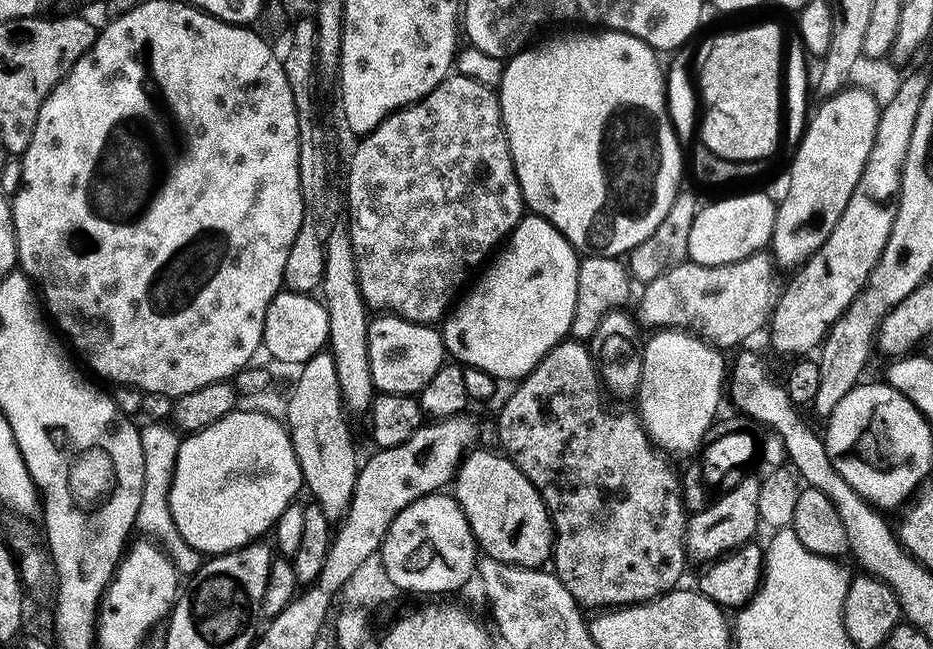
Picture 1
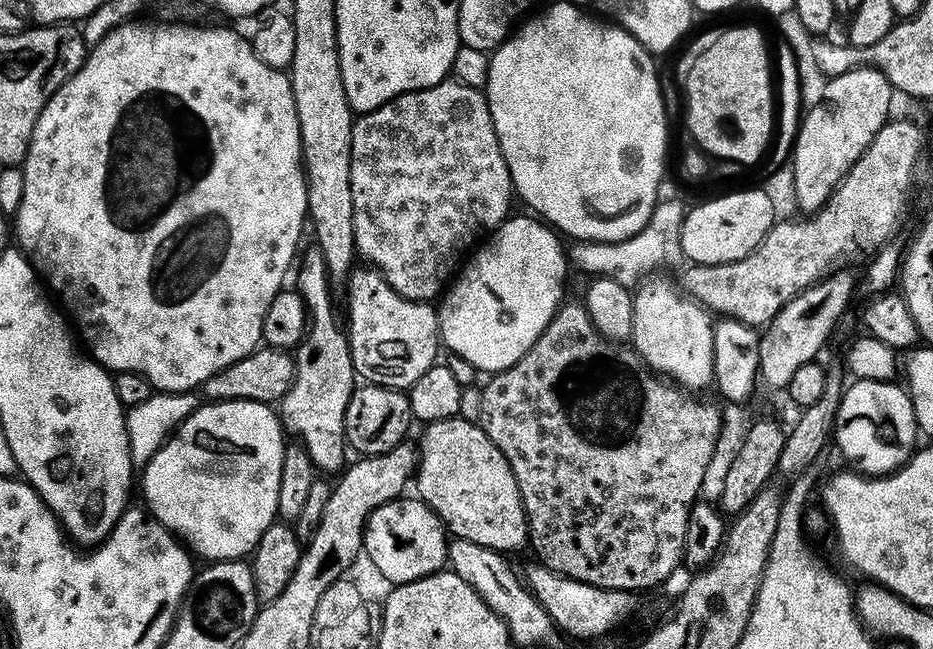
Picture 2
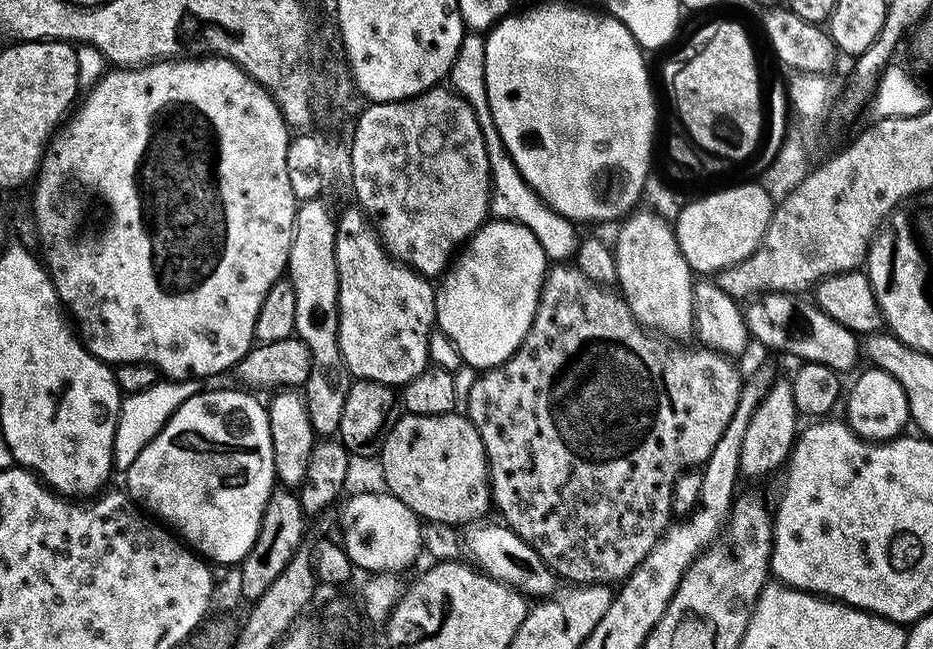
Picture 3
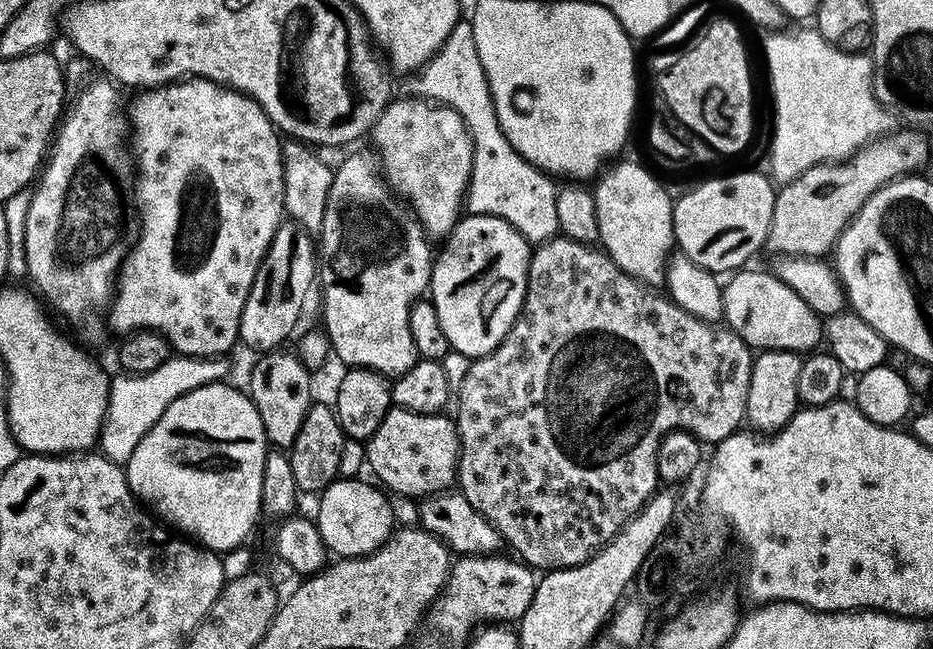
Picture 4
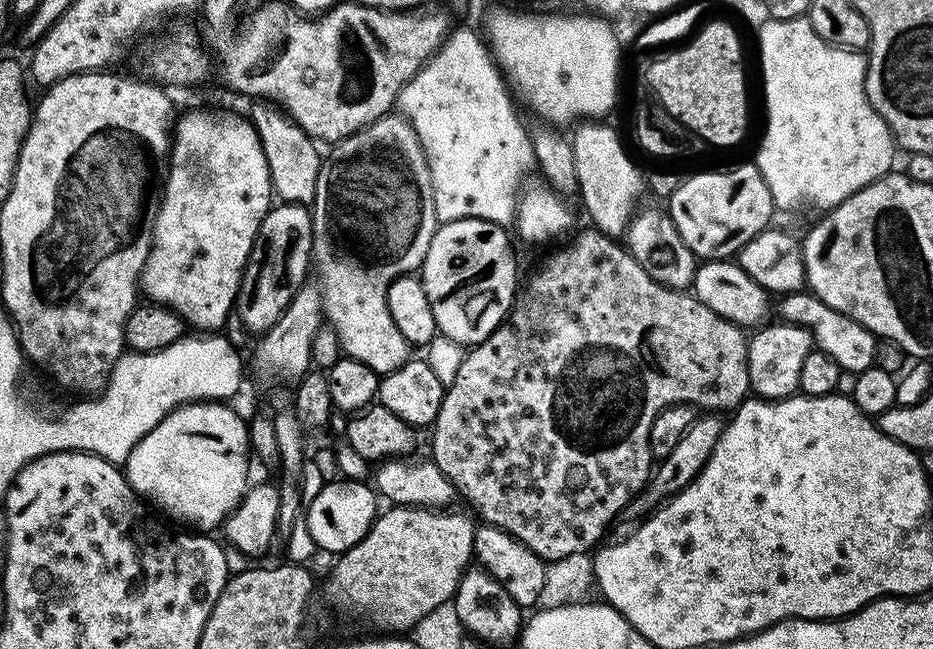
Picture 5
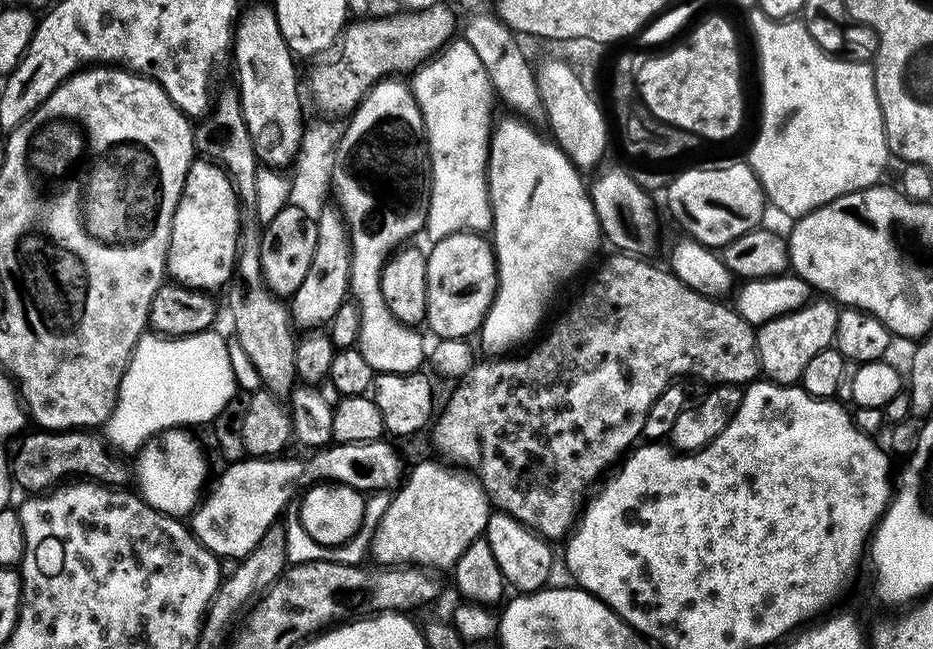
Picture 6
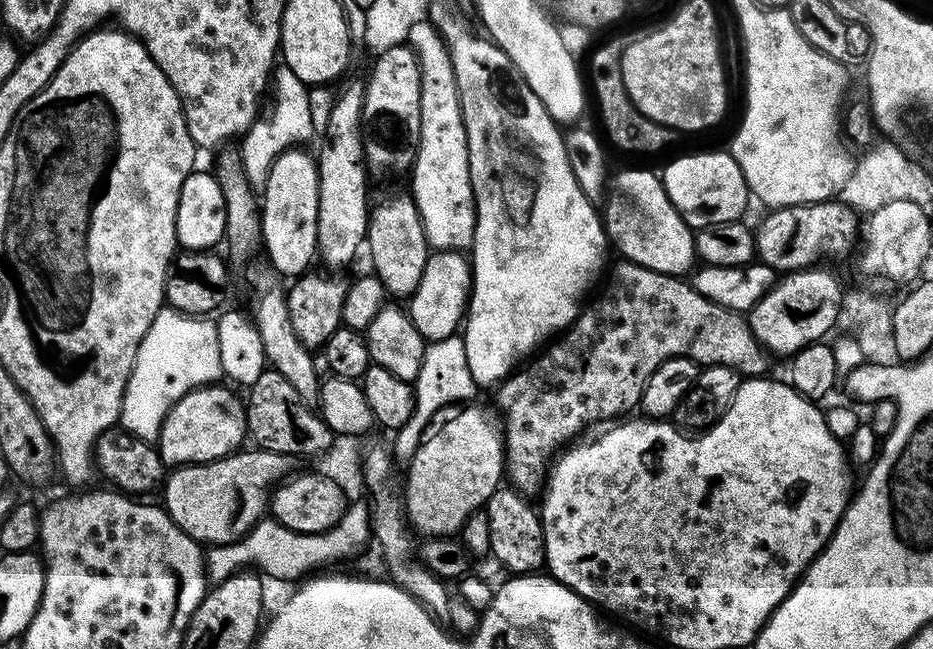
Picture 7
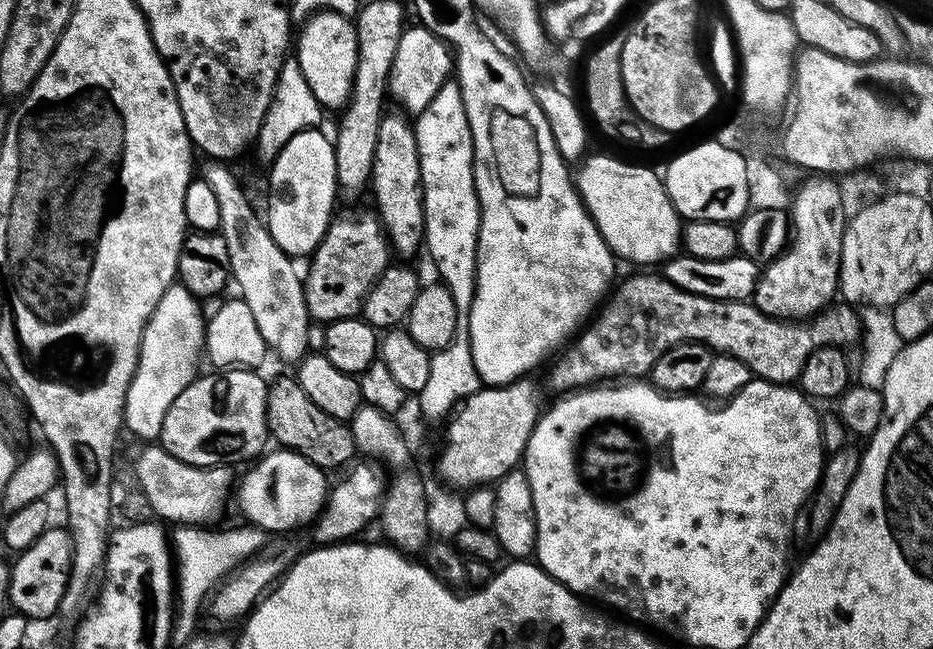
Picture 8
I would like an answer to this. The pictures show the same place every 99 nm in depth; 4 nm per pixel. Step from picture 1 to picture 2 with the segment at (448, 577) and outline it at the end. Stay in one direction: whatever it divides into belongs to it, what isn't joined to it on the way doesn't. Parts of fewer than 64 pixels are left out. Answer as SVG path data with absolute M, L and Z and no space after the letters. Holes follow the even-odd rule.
M397 498L386 502L368 516L364 525L363 555L367 563L378 566L393 585L414 582L441 571L449 563L449 533L430 505L419 498Z

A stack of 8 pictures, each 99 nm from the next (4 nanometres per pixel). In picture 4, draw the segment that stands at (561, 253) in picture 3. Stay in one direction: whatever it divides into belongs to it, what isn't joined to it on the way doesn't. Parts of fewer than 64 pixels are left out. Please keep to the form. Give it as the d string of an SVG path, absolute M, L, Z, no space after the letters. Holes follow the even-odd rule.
M471 23L456 24L440 51L424 65L422 71L415 73L409 80L411 95L446 104L466 122L474 146L471 182L466 197L467 211L471 215L494 216L510 222L532 246L542 245L557 235L560 232L557 185L552 185L555 184L553 177L547 172L523 160L502 134L482 62L478 62L478 49L474 46Z

